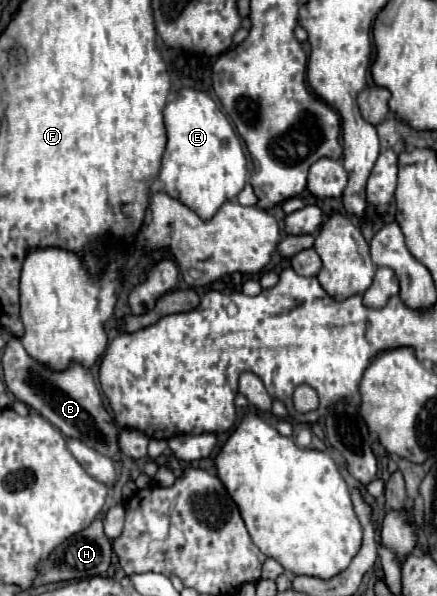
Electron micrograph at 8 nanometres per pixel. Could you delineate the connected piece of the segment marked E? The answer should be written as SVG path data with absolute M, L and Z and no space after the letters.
M191 88L183 90L183 94L177 100L165 106L165 126L167 126L169 144L163 154L159 180L163 182L163 188L171 198L191 208L201 220L211 220L215 212L223 206L223 202L233 202L237 198L237 194L247 182L247 158L243 156L241 140L233 132L233 126L219 110L219 106L207 94Z

